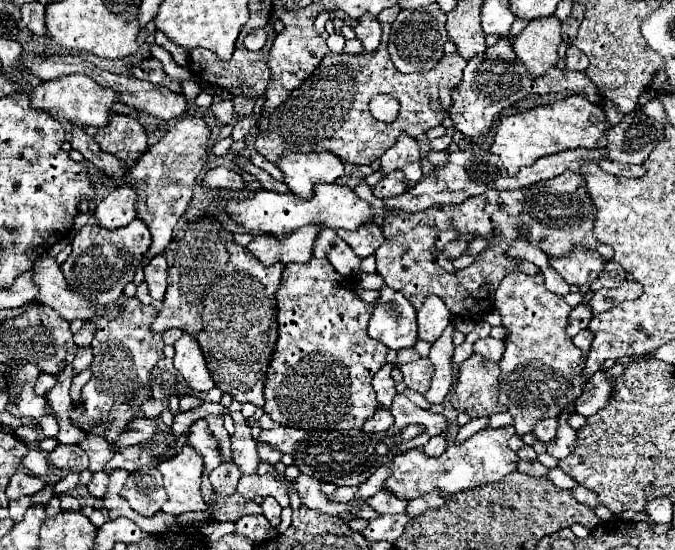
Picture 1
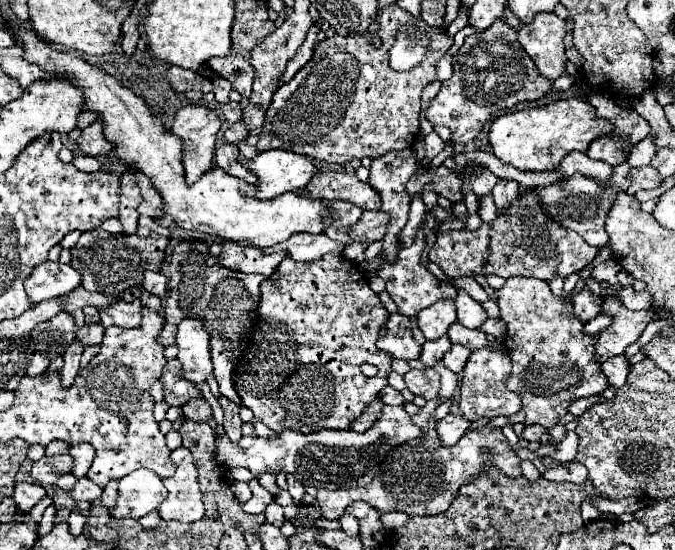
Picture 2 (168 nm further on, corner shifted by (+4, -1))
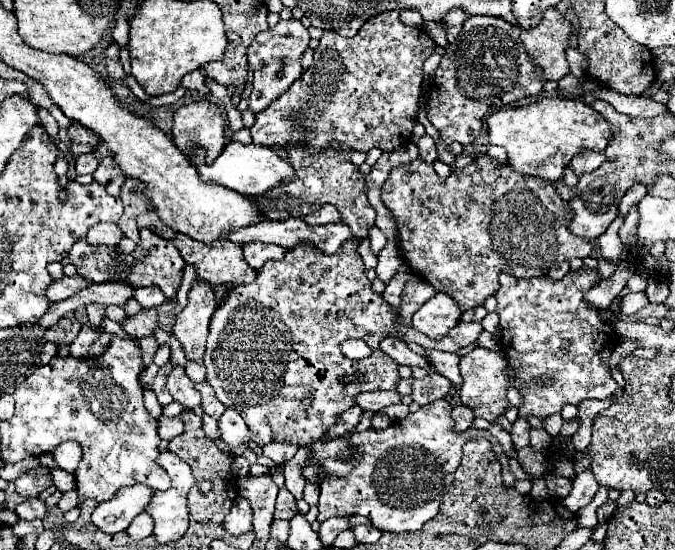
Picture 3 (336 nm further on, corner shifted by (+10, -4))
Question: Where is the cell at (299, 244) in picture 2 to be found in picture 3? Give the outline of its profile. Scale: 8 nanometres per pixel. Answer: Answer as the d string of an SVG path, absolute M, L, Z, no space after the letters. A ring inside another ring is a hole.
M246 242L242 244L244 260L250 268L260 270L266 260L282 260L286 254L286 248L276 244L262 244L262 242Z

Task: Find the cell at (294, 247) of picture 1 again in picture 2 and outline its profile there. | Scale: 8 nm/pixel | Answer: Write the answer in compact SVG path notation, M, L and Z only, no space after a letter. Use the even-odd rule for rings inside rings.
M232 241L224 243L224 251L220 253L220 263L228 269L240 271L240 273L260 273L270 277L272 271L280 265L280 261L286 257L284 251L266 255L258 247L250 245L238 245Z

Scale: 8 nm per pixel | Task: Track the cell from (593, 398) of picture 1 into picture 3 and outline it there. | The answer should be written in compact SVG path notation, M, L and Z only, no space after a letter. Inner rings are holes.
M622 340L616 348L614 348L614 352L612 352L612 356L610 356L610 368L614 368L614 366L620 366L620 362L626 358L626 356L630 356L634 350L638 348L638 344L632 344L632 340Z

